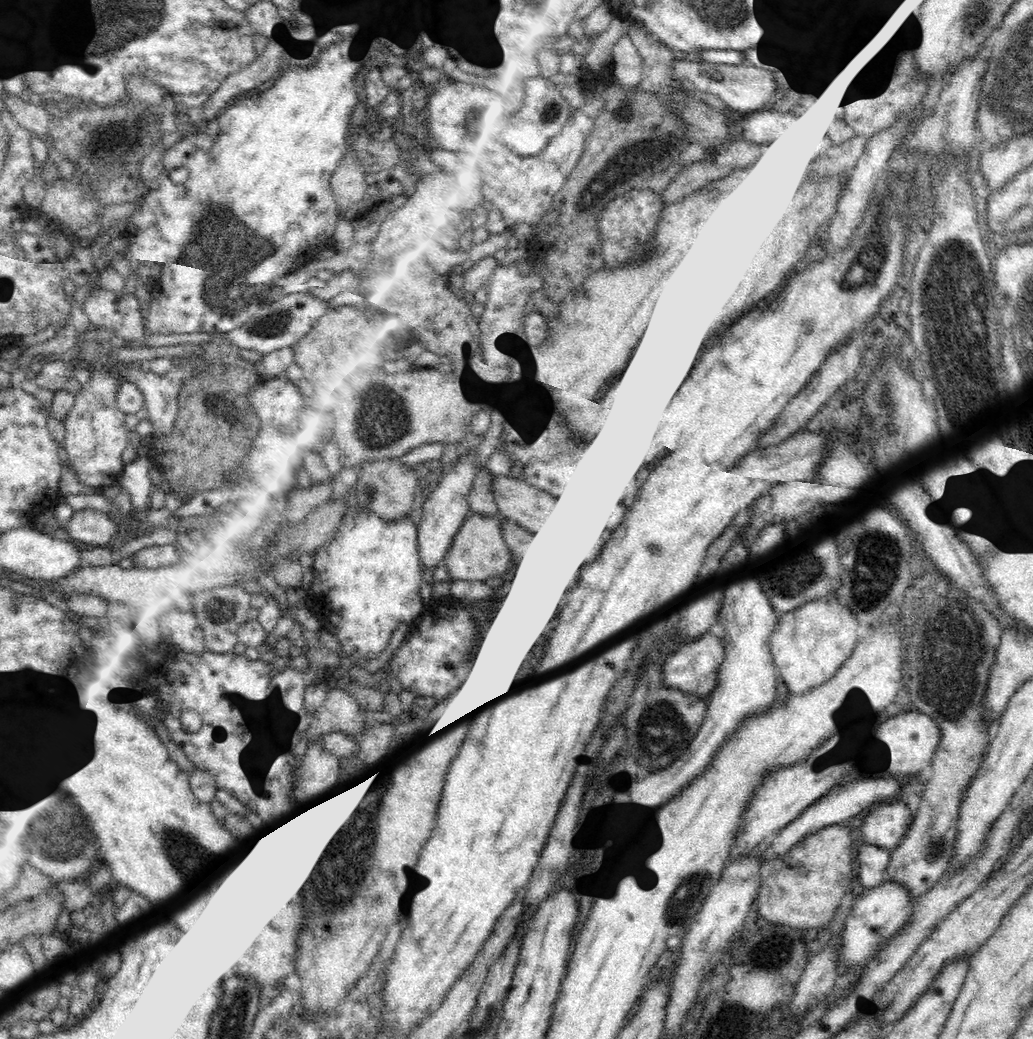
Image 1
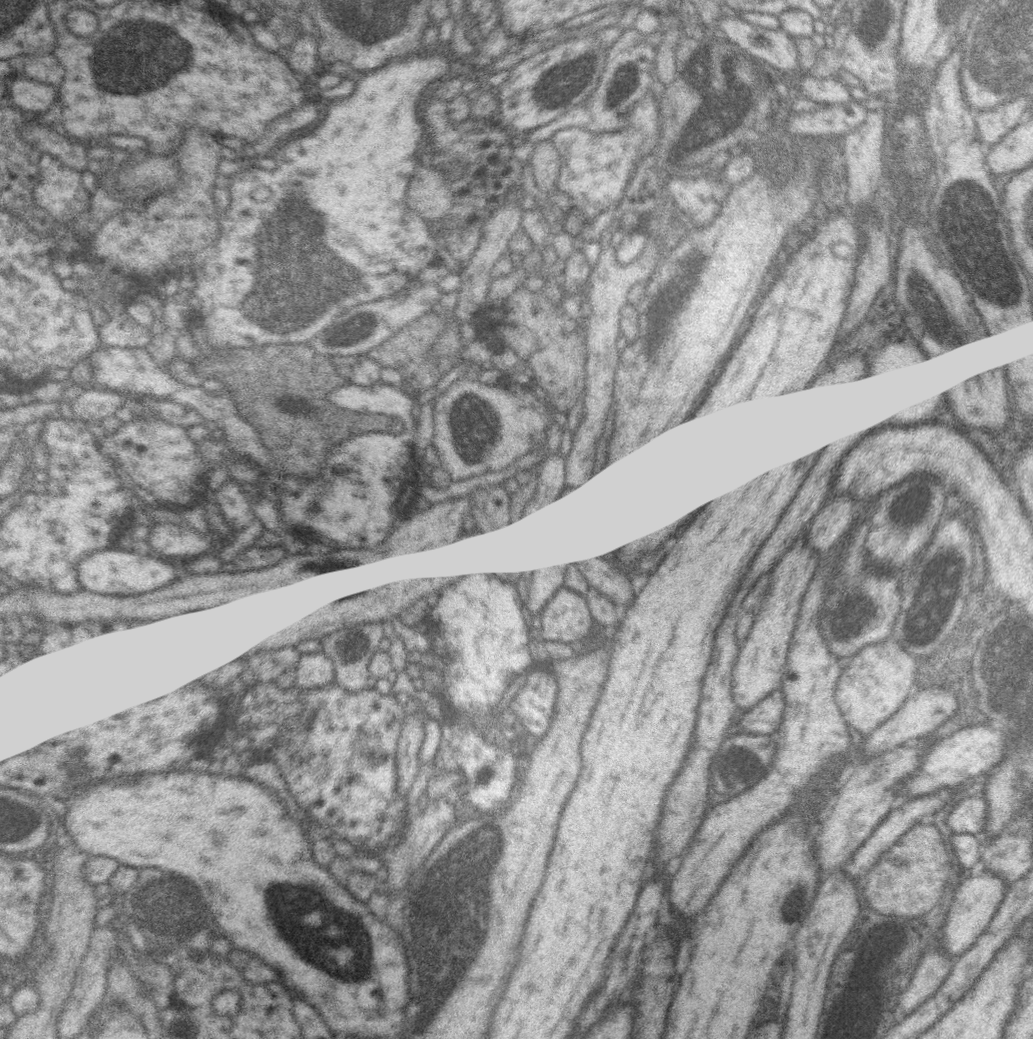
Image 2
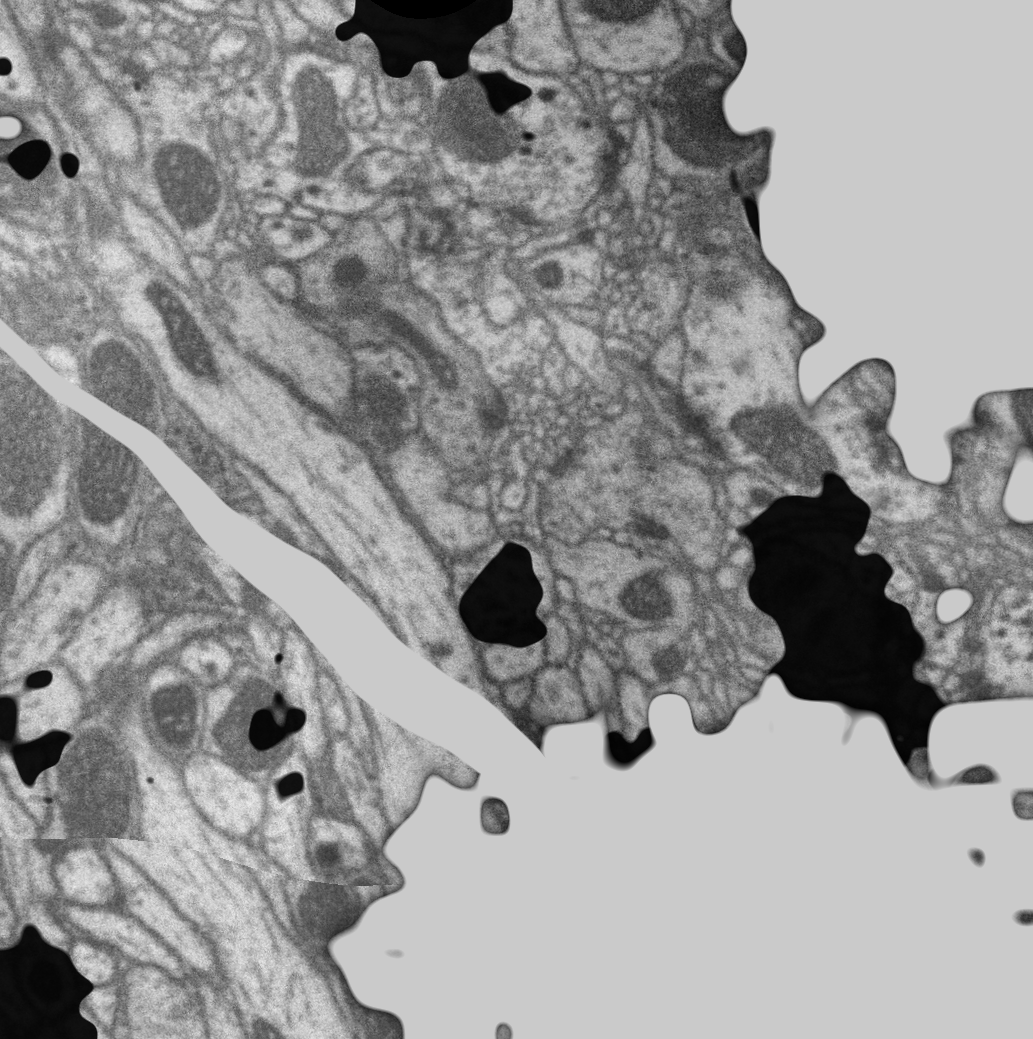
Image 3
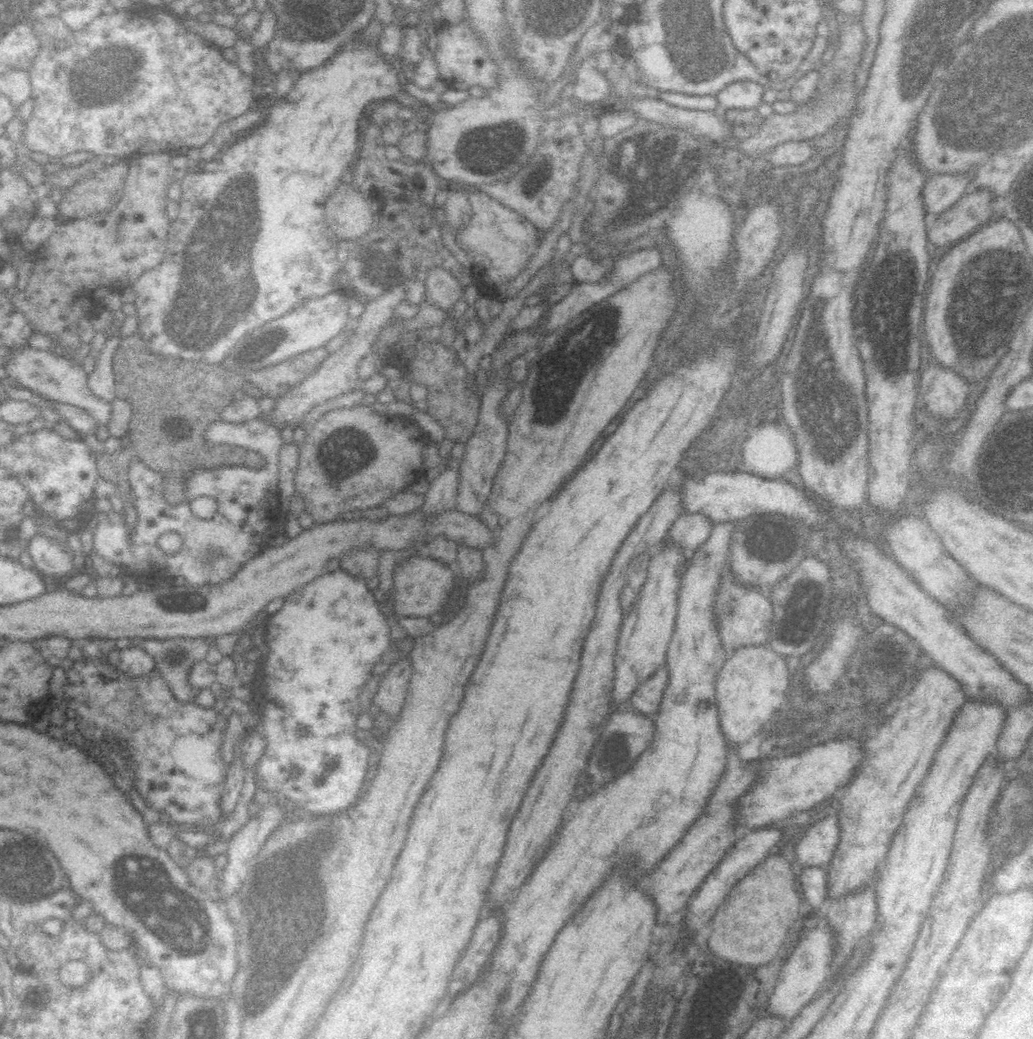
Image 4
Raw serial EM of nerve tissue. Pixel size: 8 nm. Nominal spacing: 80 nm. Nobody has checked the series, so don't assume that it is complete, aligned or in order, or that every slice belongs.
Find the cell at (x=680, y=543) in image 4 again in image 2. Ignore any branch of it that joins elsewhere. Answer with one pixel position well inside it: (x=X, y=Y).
(x=830, y=524)

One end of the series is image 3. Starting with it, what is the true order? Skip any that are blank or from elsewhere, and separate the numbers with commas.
3, 1, 2, 4

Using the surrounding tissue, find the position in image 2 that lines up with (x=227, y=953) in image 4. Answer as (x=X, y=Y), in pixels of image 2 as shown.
(x=388, y=975)

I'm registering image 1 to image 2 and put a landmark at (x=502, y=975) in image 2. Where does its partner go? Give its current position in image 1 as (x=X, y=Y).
(x=387, y=922)

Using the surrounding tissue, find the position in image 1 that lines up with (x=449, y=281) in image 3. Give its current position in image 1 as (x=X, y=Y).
(x=578, y=114)

